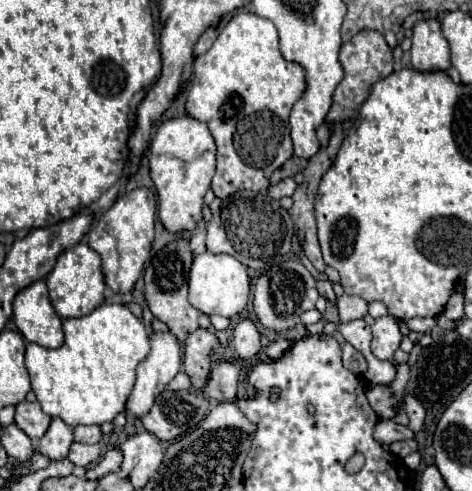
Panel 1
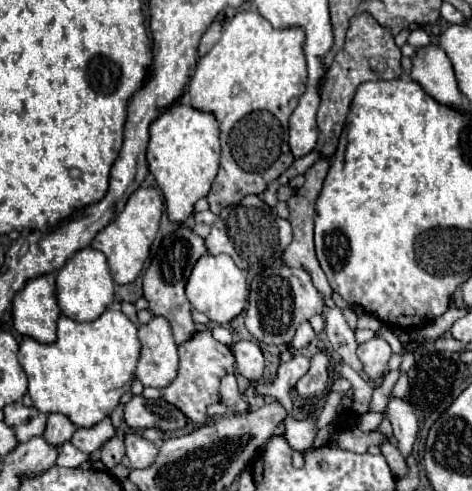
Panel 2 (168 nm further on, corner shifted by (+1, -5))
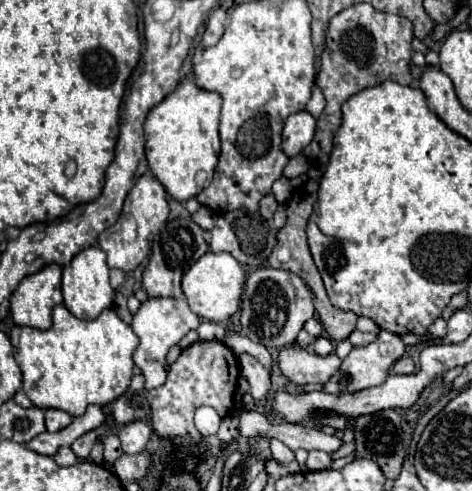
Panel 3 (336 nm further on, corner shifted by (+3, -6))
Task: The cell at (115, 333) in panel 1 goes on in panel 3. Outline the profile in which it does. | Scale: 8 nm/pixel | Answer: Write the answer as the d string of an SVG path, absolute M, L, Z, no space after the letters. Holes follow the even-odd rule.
M62 304L54 308L54 324L48 330L14 326L10 332L14 358L24 376L24 392L36 408L58 408L78 418L86 406L108 406L120 398L132 378L132 352L138 336L108 308L96 320L74 318Z

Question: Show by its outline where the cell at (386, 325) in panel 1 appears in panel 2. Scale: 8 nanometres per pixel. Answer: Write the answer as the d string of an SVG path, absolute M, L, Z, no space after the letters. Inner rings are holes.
M370 339L358 347L358 359L364 367L364 373L372 381L382 381L388 371L388 361L392 357L392 349L384 339Z

